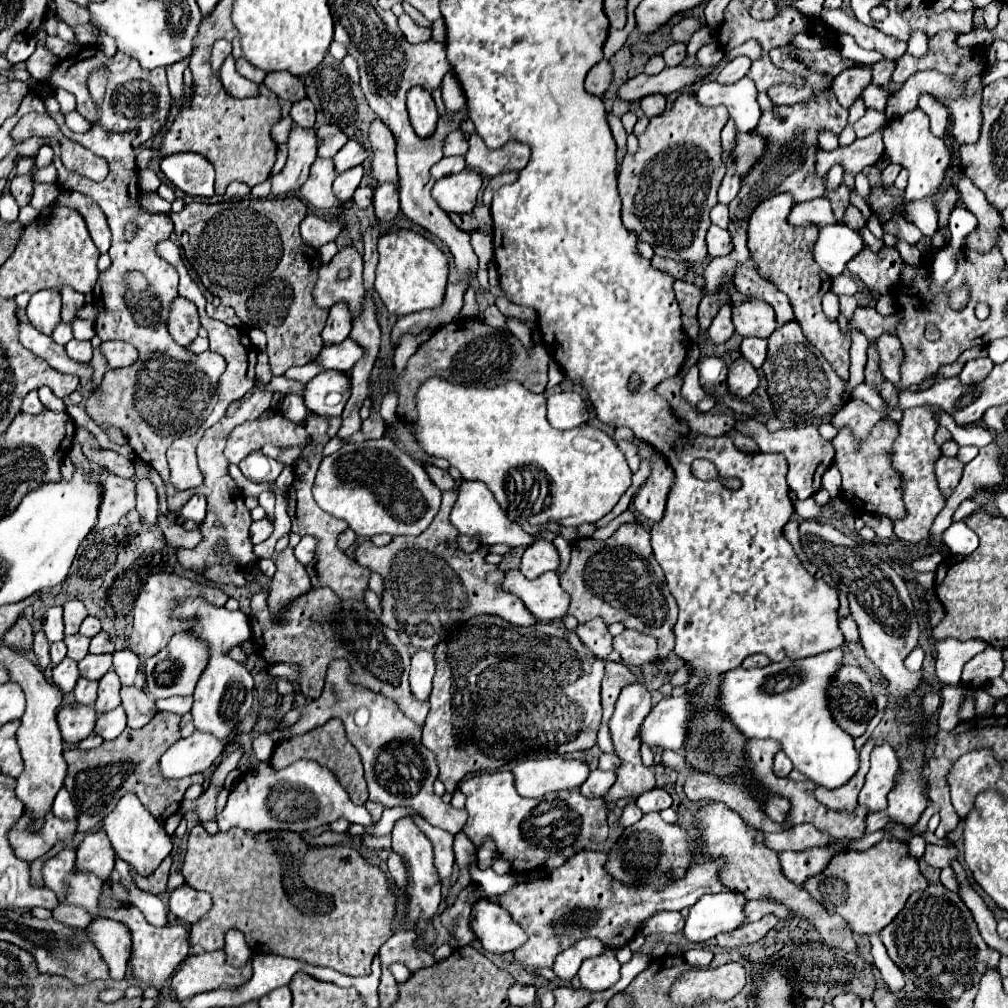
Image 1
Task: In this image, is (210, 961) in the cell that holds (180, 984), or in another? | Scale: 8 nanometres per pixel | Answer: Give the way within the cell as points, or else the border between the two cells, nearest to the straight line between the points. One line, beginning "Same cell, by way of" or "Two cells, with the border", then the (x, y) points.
Same cell, by way of (199, 980)

